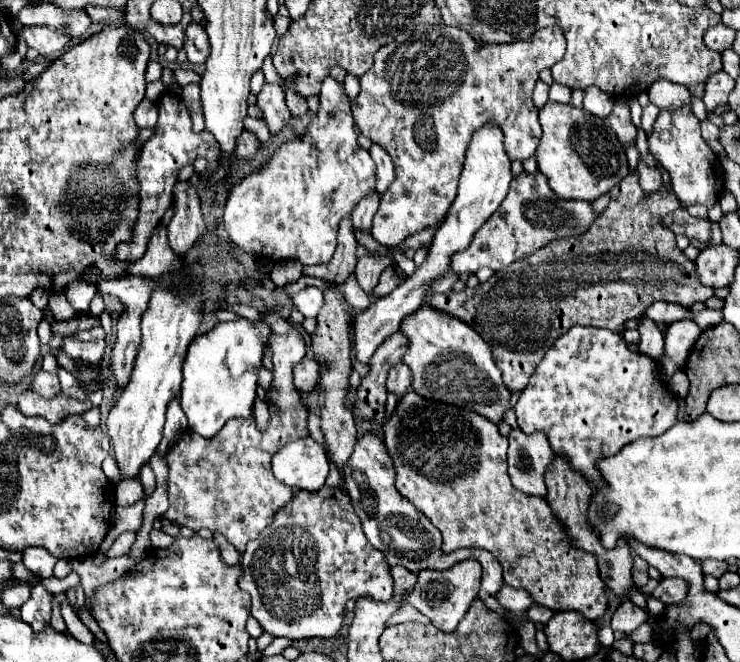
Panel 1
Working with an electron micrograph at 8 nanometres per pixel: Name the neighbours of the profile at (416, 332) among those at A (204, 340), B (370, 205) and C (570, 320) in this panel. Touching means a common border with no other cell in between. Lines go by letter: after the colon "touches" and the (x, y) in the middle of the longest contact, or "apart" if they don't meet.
A: apart
B: apart
C: touches (479, 336)

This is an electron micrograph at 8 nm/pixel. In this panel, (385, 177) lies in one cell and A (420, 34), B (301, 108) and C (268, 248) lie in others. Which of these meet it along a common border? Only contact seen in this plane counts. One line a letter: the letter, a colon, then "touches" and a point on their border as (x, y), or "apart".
A: touches (392, 163)
B: apart
C: touches (375, 169)

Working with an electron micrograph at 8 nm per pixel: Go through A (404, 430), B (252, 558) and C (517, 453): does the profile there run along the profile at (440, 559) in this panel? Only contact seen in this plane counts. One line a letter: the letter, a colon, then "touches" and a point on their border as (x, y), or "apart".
A: touches (431, 521)
B: touches (363, 529)
C: apart

